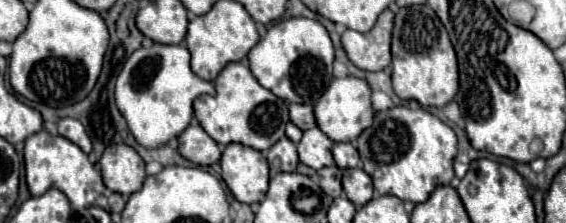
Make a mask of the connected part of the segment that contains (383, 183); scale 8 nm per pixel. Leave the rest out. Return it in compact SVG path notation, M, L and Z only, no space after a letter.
M394 107L374 115L374 123L356 141L364 171L372 177L378 195L394 195L402 201L424 203L440 185L454 177L454 157L458 151L456 133L426 109Z

